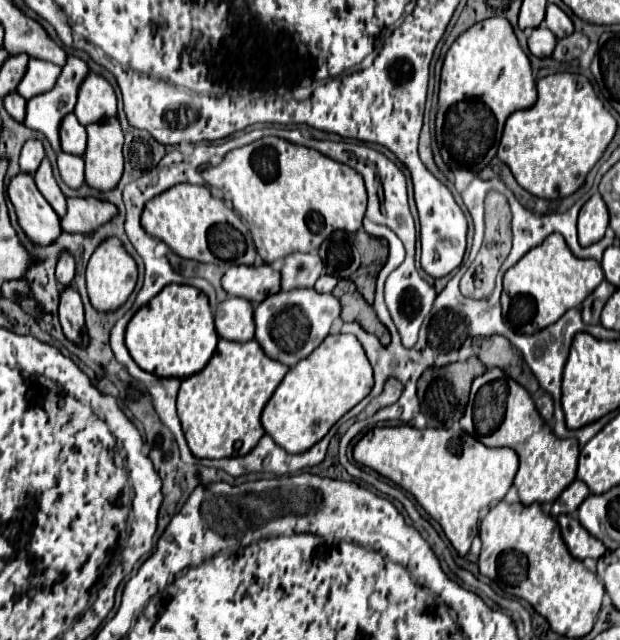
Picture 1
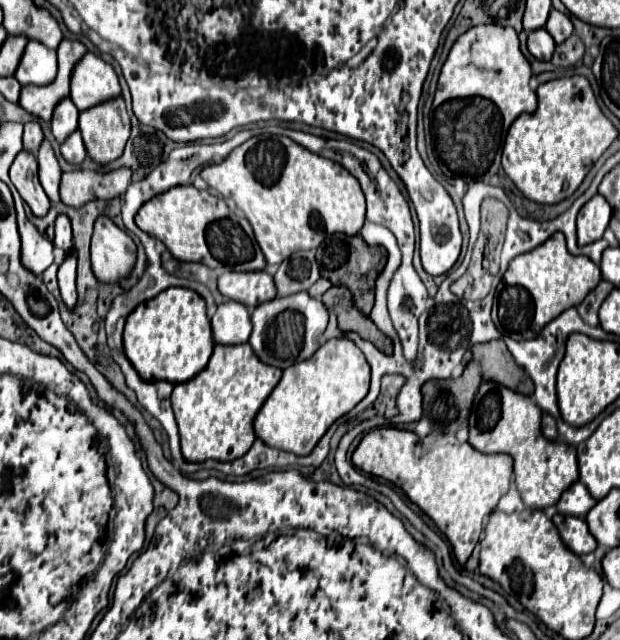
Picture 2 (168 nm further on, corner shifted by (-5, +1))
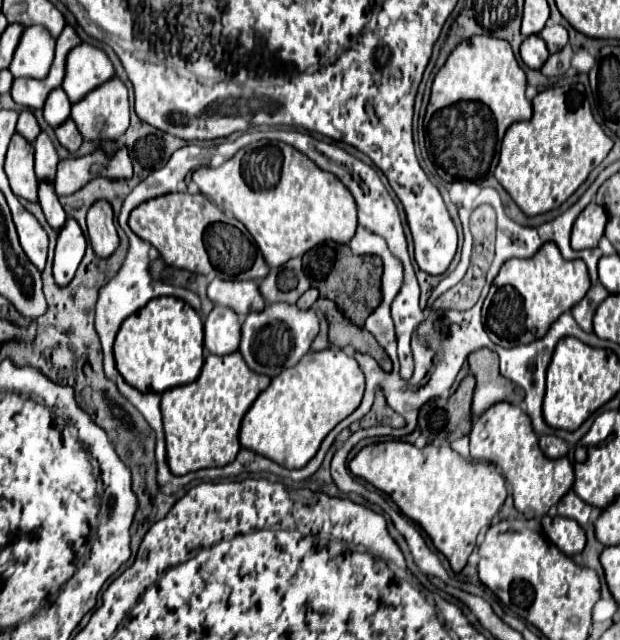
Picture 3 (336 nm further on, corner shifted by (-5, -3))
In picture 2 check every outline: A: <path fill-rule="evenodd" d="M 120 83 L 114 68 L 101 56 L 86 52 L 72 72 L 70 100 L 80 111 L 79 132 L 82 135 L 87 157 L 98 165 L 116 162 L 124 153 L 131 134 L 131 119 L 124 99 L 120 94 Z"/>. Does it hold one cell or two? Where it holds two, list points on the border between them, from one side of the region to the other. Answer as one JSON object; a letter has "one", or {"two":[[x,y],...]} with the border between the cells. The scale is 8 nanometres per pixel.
{"A":{"two":[[120,96],[97,103],[81,112]]}}

